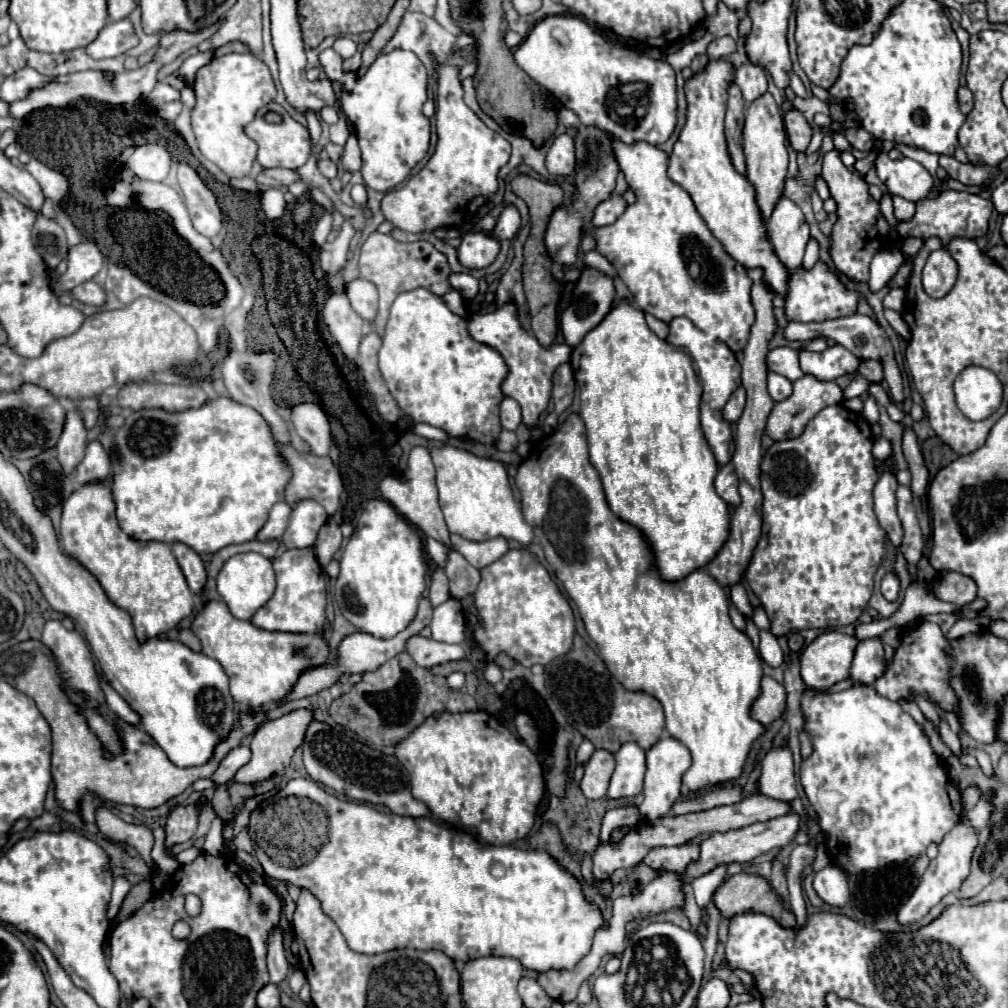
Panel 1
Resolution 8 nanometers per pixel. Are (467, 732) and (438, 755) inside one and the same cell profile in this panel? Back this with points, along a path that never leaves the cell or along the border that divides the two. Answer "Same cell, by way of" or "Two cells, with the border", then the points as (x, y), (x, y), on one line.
Same cell, by way of (450, 743)

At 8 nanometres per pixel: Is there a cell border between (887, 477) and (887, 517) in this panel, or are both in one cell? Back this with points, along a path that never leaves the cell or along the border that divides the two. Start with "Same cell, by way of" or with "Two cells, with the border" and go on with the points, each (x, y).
Same cell, by way of (886, 497)

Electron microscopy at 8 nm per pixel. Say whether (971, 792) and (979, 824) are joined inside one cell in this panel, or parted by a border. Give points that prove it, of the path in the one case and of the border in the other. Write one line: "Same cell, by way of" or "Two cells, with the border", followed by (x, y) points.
Two cells, with the border (965, 811), (971, 810), (978, 803), (981, 791)

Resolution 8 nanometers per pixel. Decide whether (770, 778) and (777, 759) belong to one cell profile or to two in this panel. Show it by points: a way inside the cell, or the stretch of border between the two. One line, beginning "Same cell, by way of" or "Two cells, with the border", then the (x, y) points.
Same cell, by way of (770, 767)

